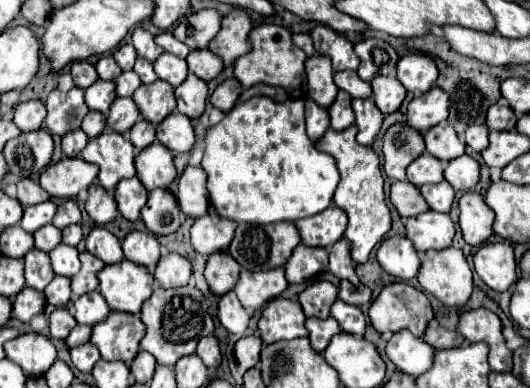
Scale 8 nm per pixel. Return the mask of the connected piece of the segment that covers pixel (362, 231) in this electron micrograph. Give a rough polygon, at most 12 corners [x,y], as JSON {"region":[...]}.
{"region":[[357,125],[315,143],[335,157],[333,203],[349,225],[351,257],[365,263],[391,229],[379,157]]}

